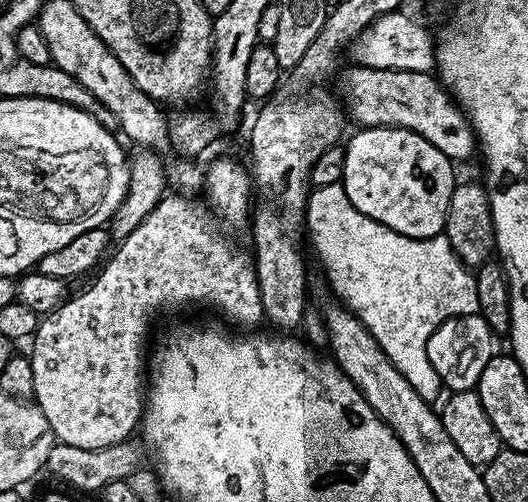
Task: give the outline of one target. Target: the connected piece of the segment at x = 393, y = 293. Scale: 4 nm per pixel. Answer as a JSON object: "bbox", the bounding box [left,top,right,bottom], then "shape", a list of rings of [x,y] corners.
{"bbox":[306,183,478,404],"shape":[[[341,183],[311,190],[310,200],[306,203],[306,229],[309,246],[310,243],[314,246],[326,270],[326,279],[331,289],[343,299],[339,300],[346,310],[368,329],[392,365],[400,369],[404,381],[408,381],[408,385],[412,385],[412,389],[416,389],[426,403],[437,404],[444,388],[436,369],[432,369],[432,361],[428,361],[428,337],[432,337],[434,330],[446,319],[478,314],[474,275],[458,260],[445,234],[434,235],[431,239],[413,239],[396,233],[380,225],[380,221],[372,221],[372,217],[360,213],[360,209],[348,201],[348,193]]]}

